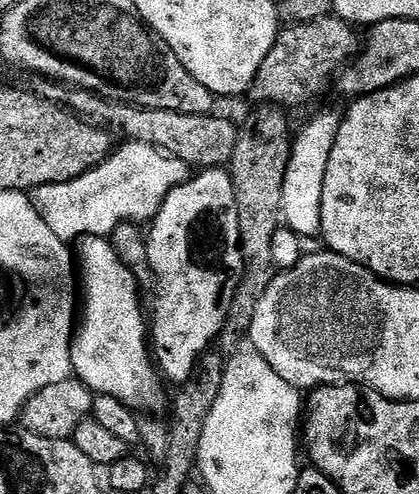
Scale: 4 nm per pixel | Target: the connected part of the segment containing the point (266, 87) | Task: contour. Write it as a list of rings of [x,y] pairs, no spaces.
[[[326,17],[316,22],[295,24],[278,30],[277,43],[271,49],[271,53],[267,53],[252,87],[247,92],[248,98],[253,98],[254,104],[257,105],[290,109],[289,107],[301,107],[304,103],[311,102],[316,95],[323,94],[328,87],[330,90],[331,84],[342,68],[358,54],[359,39],[357,43],[357,35],[353,32],[353,27],[354,24],[350,20]]]

